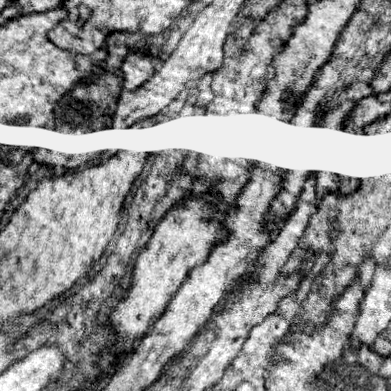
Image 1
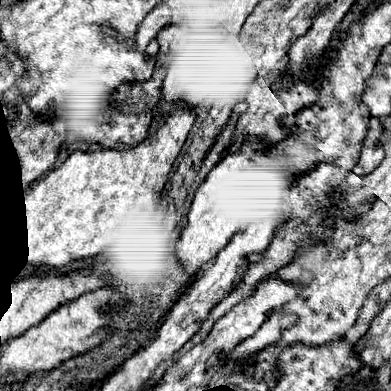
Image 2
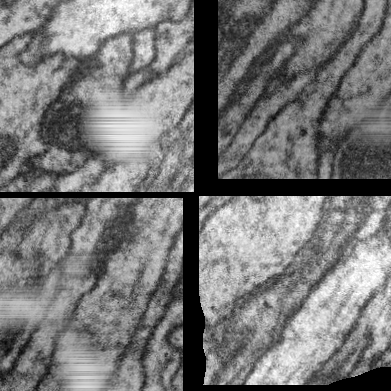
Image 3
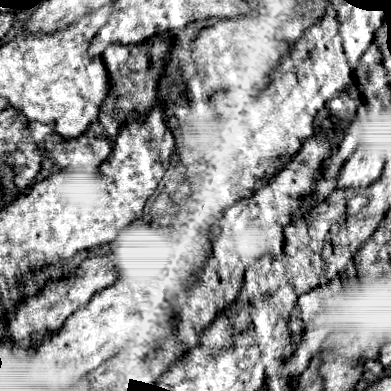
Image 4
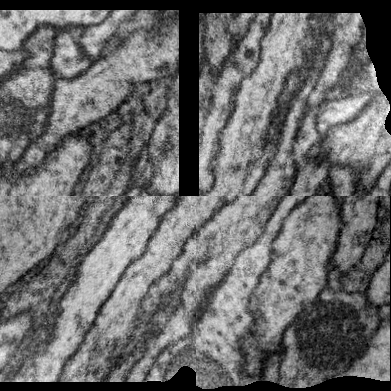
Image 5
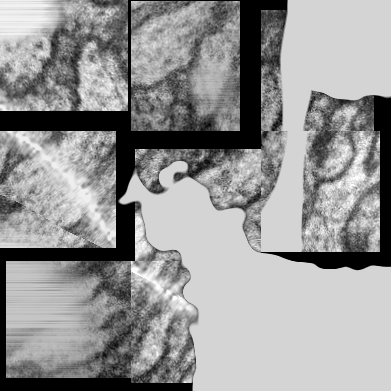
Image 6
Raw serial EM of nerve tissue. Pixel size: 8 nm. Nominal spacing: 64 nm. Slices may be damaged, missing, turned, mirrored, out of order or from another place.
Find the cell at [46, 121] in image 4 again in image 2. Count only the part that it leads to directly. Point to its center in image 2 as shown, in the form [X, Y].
[67, 56]

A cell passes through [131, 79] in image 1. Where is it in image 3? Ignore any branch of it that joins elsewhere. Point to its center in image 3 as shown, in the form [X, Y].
[144, 40]

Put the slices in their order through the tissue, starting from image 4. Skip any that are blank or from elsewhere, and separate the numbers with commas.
4, 6, 2, 1, 5, 3

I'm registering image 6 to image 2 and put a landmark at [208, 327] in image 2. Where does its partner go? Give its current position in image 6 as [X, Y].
[179, 345]

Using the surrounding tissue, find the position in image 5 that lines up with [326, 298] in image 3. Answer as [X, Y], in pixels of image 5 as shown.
[87, 275]

